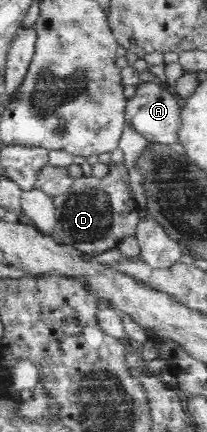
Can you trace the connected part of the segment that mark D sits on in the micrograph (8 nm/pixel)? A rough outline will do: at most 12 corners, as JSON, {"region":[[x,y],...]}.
{"region":[[126,162],[74,178],[59,212],[70,245],[95,256],[135,235]]}

